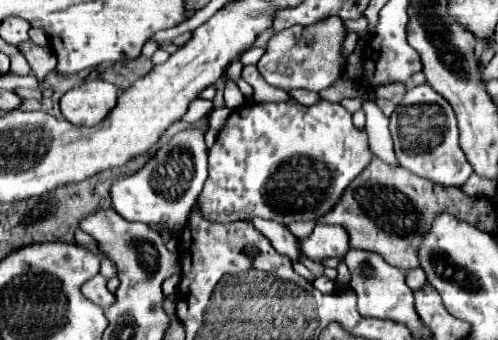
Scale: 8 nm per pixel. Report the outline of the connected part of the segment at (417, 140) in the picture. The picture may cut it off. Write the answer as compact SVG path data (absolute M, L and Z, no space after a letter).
M428 83L412 87L404 93L394 113L390 115L390 133L398 163L418 177L424 177L442 187L462 187L472 175L472 167L458 141L460 133L454 111L448 101Z

